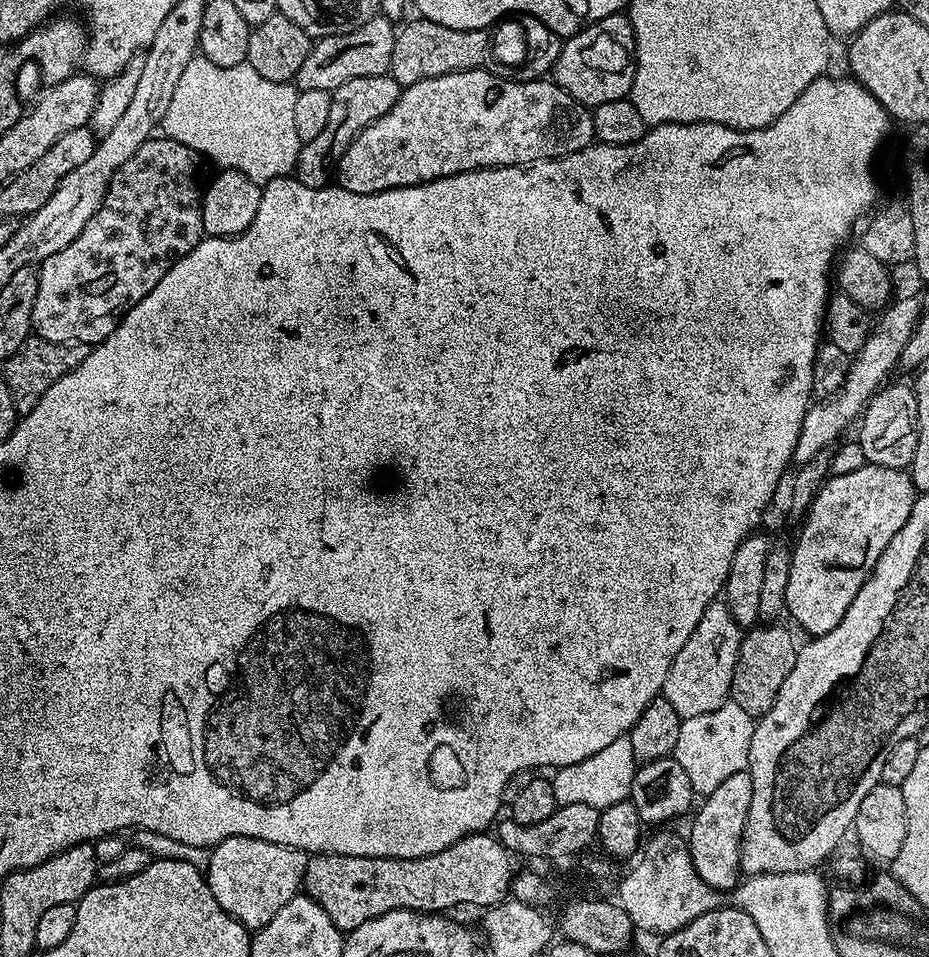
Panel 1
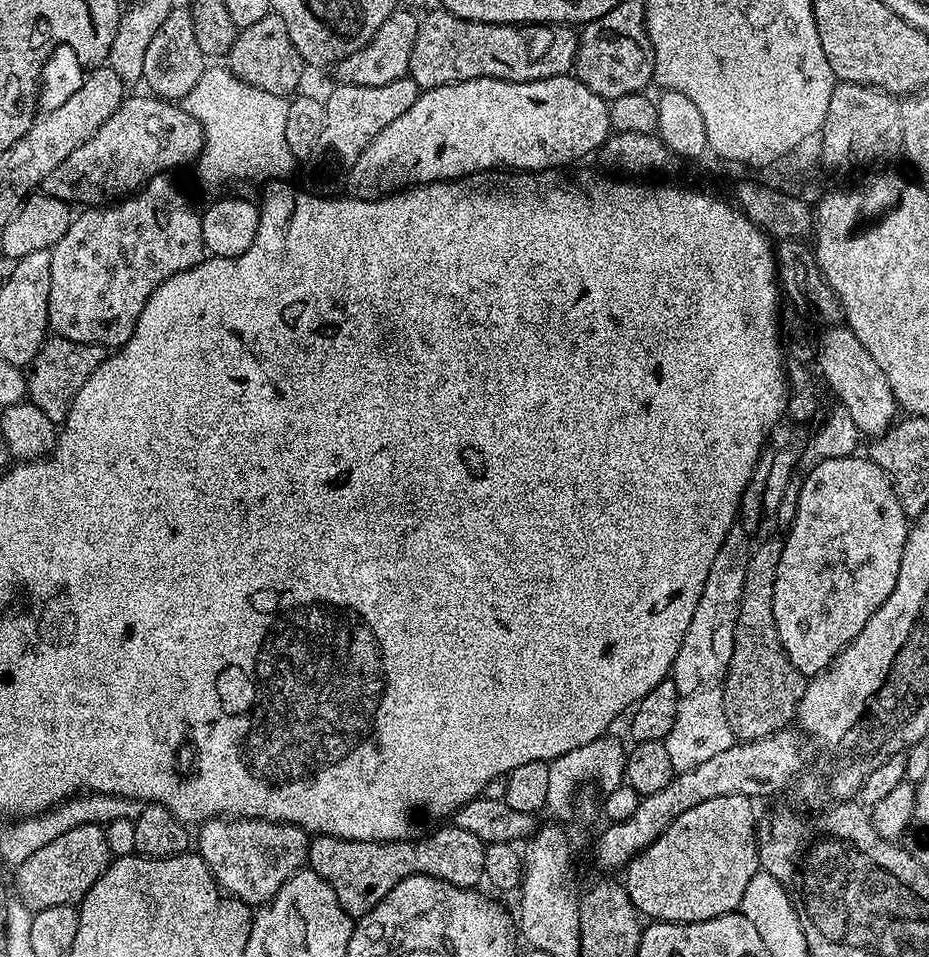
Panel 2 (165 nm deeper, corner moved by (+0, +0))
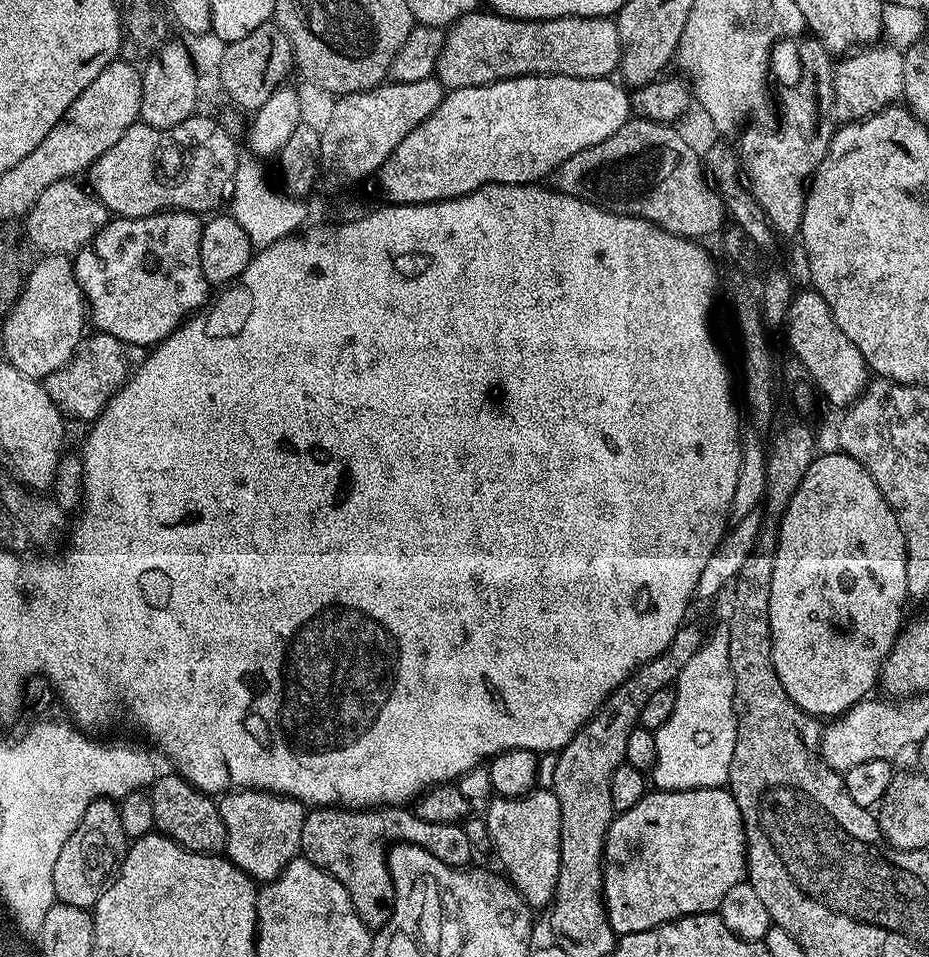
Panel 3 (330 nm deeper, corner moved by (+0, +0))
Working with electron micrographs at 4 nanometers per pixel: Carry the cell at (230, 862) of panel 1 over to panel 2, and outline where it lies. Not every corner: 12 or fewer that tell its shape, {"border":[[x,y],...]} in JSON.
{"border":[[205,820],[199,856],[227,895],[263,906],[305,867],[309,833]]}

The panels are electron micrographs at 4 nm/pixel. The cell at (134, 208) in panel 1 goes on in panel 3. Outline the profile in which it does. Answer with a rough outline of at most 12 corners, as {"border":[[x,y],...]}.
{"border":[[194,212],[109,219],[72,260],[91,327],[165,340],[210,300]]}

